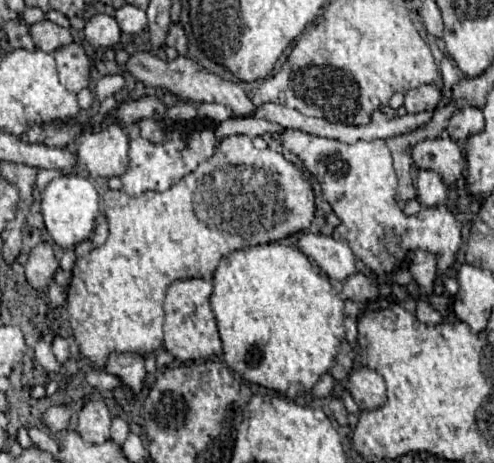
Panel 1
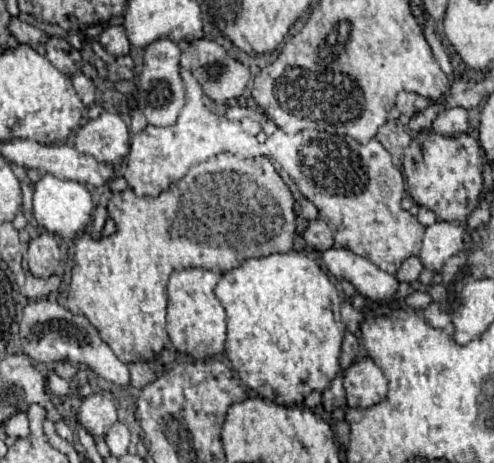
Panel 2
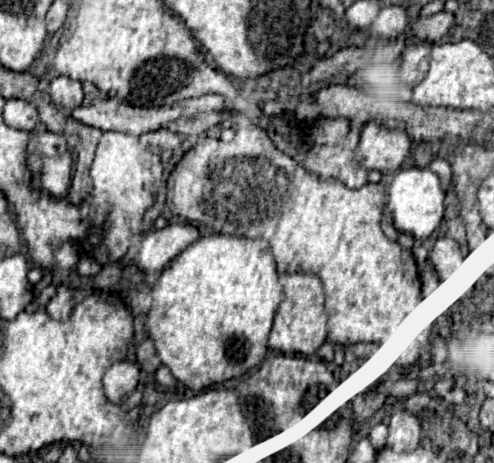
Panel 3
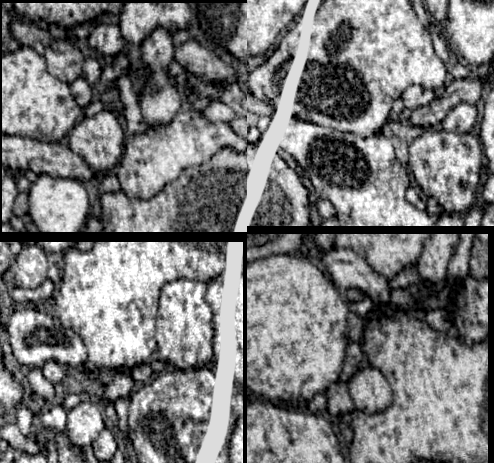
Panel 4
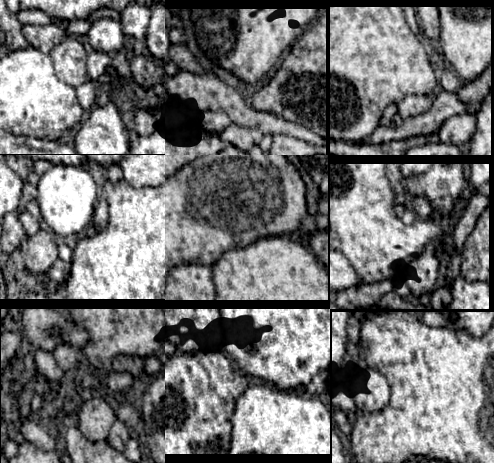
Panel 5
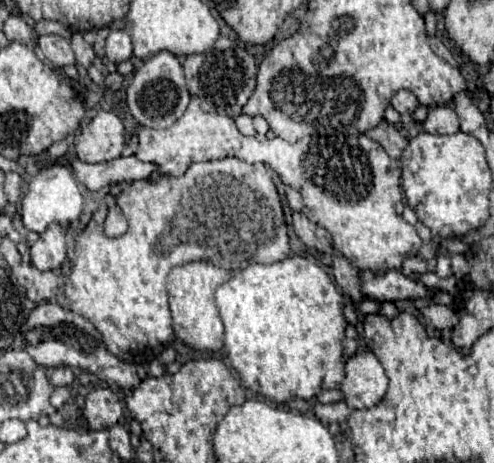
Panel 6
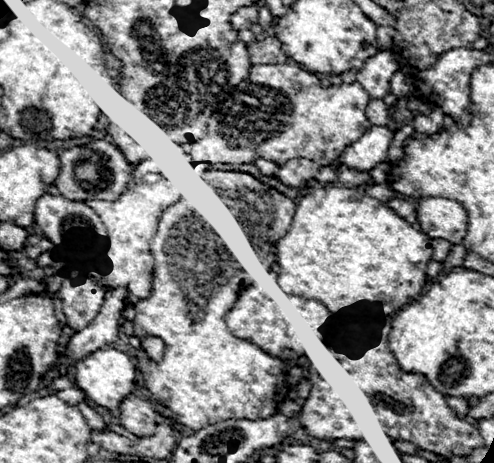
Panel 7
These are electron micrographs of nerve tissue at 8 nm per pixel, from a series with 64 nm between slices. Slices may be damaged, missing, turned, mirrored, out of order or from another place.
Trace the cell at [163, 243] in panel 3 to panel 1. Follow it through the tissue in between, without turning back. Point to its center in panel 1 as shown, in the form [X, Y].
[334, 257]

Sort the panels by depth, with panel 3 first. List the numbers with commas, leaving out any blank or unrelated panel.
3, 1, 5, 4, 2, 7, 6

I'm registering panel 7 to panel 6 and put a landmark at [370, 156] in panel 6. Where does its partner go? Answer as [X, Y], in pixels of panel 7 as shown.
[266, 80]

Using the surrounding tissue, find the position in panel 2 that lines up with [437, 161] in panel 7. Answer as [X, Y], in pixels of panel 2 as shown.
[411, 346]

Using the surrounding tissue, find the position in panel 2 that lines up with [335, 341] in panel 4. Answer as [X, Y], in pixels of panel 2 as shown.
[331, 336]

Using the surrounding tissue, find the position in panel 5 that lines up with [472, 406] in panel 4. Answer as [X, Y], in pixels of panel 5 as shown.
[470, 403]

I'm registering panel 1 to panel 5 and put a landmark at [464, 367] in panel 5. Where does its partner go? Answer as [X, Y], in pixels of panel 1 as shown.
[461, 364]

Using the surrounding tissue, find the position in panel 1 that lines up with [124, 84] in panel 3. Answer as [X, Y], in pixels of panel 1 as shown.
[363, 93]

